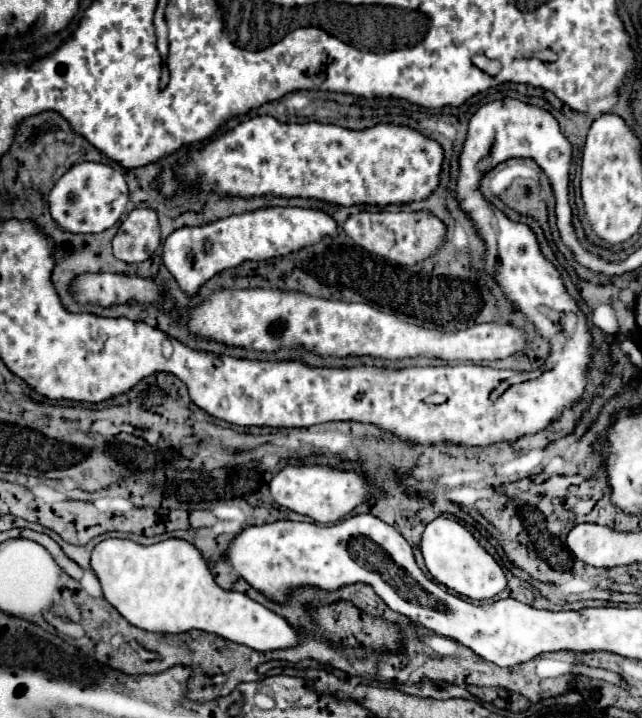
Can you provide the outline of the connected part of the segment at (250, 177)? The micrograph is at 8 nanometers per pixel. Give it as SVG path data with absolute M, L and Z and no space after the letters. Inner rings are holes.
M257 116L235 126L217 140L205 144L203 150L189 154L181 172L189 180L197 180L201 190L215 192L215 178L245 178L249 196L301 196L317 198L333 204L405 204L427 198L437 188L443 162L443 150L437 142L419 136L419 132L397 124L377 124L367 130L345 130L333 124L281 124L267 116Z

